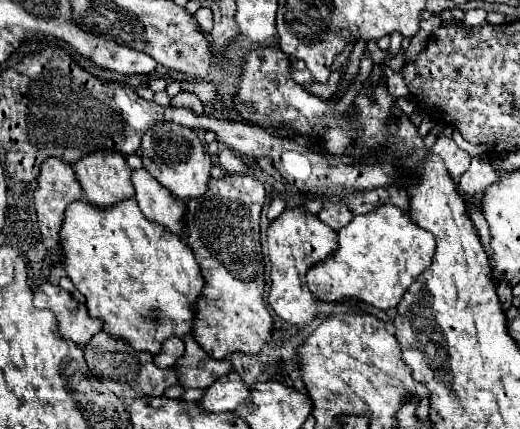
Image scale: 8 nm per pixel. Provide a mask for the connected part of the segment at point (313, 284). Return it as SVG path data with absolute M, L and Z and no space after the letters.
M385 204L369 214L353 216L353 220L339 230L337 250L325 258L325 262L309 268L307 284L319 300L363 302L387 310L395 308L405 290L431 266L433 254L433 234L415 226L401 208Z

